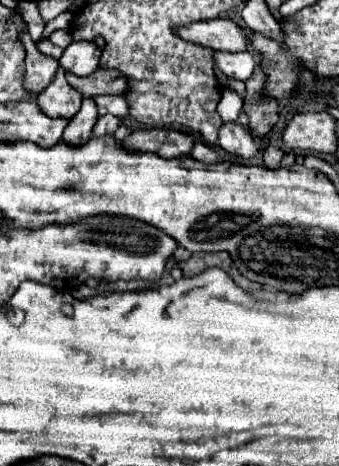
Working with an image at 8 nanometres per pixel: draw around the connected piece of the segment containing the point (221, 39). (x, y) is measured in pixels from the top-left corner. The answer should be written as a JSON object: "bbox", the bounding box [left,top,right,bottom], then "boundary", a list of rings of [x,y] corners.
{"bbox":[173,18,247,52],"boundary":[[[213,18],[193,22],[181,28],[173,28],[177,36],[189,40],[193,44],[201,44],[211,50],[225,50],[225,52],[243,52],[247,48],[245,28],[237,26],[229,18]]]}

